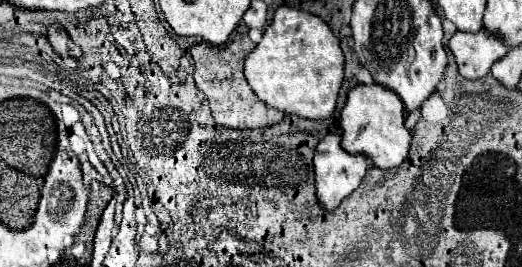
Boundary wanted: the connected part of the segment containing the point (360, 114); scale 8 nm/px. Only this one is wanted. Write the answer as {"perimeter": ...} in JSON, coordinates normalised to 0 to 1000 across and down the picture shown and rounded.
{"perimeter":[[[720,307],[686,315],[667,345],[651,427],[651,479],[659,494],[655,554],[674,577],[701,577],[724,629],[766,622],[778,599],[789,532],[789,487],[774,457],[774,390],[759,367],[759,352],[736,337],[736,322],[720,322]]]}

